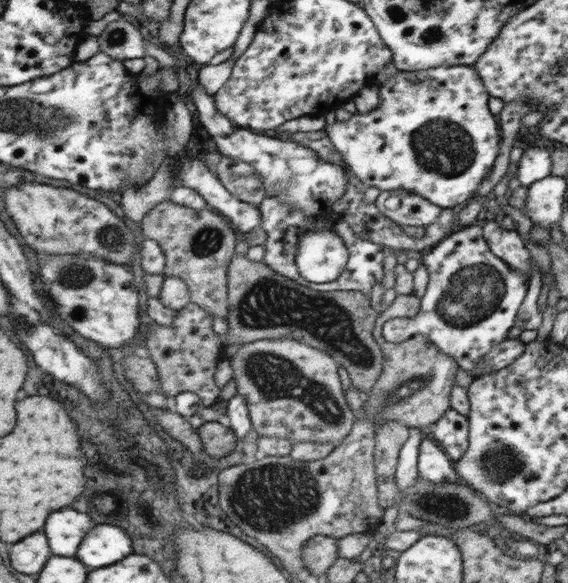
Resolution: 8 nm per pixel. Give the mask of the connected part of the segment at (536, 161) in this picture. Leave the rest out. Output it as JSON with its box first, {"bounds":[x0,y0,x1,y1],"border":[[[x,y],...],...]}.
{"bounds":[517,146,552,187],"border":[[[529,146],[524,150],[519,162],[517,180],[524,187],[551,174],[552,149],[547,147]]]}

